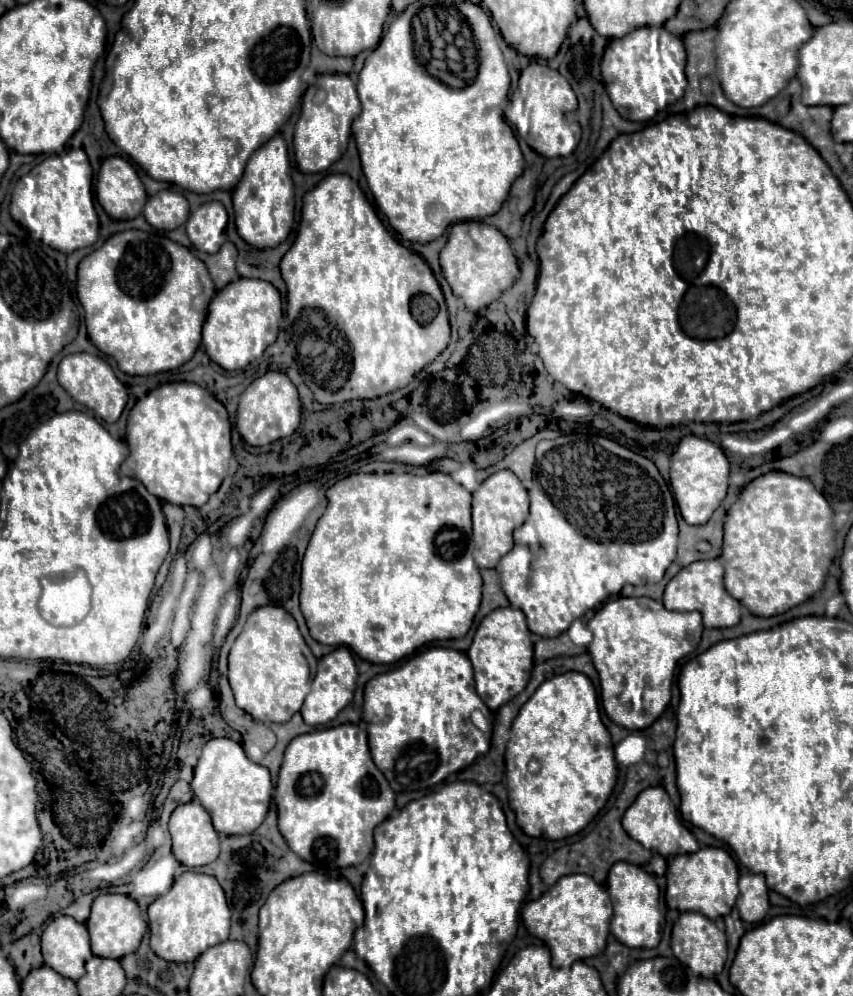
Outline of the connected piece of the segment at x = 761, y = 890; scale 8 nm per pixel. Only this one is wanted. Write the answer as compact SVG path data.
M745 874L738 882L737 908L745 922L761 922L769 912L769 896L763 874Z

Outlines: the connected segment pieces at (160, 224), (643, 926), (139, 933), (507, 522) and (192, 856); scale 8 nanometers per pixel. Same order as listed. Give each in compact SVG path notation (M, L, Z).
M161 190L147 200L143 214L153 228L175 230L187 222L189 202L179 192Z
M619 862L607 876L607 892L615 910L611 918L611 934L629 948L655 948L661 940L663 920L659 905L660 891L655 876L641 866Z
M99 894L91 906L87 930L91 934L91 948L95 956L119 960L139 948L139 942L147 930L147 922L141 918L139 906L133 898L125 894Z
M499 470L491 474L479 490L473 492L473 540L475 540L475 564L479 568L495 568L511 548L513 530L521 526L529 516L529 496L521 480L511 470Z
M197 800L173 810L169 832L175 858L189 868L205 866L219 856L219 834L211 824L211 816Z

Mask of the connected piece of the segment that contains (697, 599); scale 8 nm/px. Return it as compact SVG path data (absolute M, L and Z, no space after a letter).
M699 560L699 562L693 562L691 566L683 568L665 586L663 606L667 610L677 610L677 612L697 610L703 616L703 626L705 628L731 628L731 626L739 624L739 618L741 618L739 602L725 592L723 568L717 560Z

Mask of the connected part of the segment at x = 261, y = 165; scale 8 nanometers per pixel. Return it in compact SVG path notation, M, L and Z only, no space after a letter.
M277 134L273 136L259 152L251 154L247 162L245 176L233 192L233 208L239 236L255 248L273 248L279 246L291 232L293 208L295 208L293 180L289 176L289 156L287 144Z

